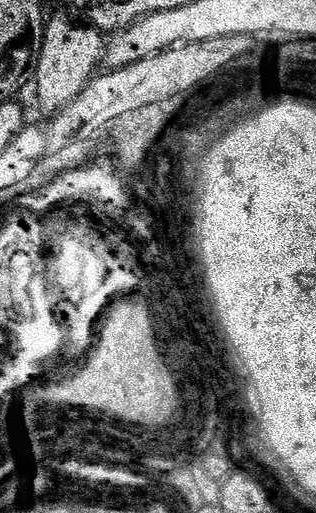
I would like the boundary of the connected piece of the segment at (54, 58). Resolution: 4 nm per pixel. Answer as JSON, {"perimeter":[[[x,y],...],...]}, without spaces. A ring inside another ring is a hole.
{"perimeter":[[[54,20],[51,24],[49,21],[45,25],[32,88],[34,84],[35,90],[38,91],[38,104],[49,114],[58,112],[80,94],[86,84],[95,77],[94,66],[98,59],[104,56],[103,33],[93,26],[82,24],[69,24],[66,20]]]}

